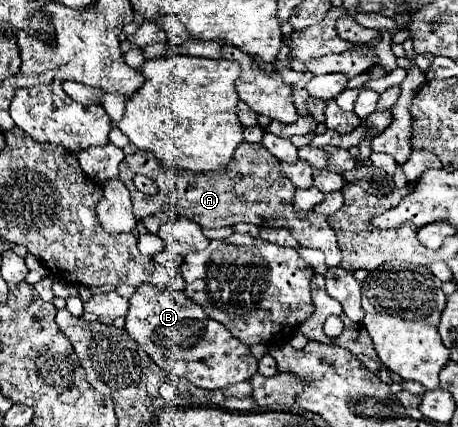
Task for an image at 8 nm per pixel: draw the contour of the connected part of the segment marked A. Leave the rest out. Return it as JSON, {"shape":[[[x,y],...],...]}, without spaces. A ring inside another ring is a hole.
{"shape":[[[244,141],[236,149],[232,161],[226,167],[216,169],[212,173],[192,173],[176,167],[166,167],[152,155],[152,151],[136,151],[134,155],[126,155],[120,163],[118,179],[130,191],[136,219],[146,219],[148,215],[154,215],[158,211],[168,211],[170,215],[188,217],[196,221],[200,227],[226,227],[244,221],[254,223],[258,227],[296,229],[296,241],[302,247],[324,251],[328,267],[336,267],[342,261],[336,235],[330,229],[324,215],[318,215],[314,211],[302,219],[294,215],[294,185],[282,173],[280,161],[272,153],[268,153],[262,143]],[[134,175],[146,175],[148,179],[152,179],[158,185],[158,193],[146,197],[146,193],[134,187]]]}

